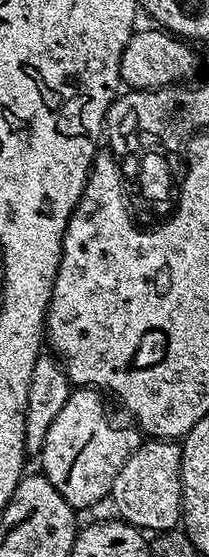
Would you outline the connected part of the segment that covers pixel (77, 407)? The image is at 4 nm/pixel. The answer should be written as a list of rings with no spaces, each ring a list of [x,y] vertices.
[[[74,387],[63,410],[51,422],[51,430],[47,430],[45,445],[39,453],[40,471],[74,510],[89,508],[104,496],[106,499],[112,493],[119,470],[143,443],[142,433],[136,427],[116,424],[109,417],[104,399],[98,389]]]

